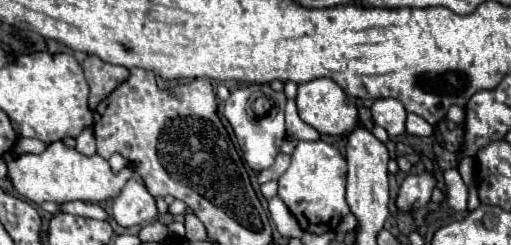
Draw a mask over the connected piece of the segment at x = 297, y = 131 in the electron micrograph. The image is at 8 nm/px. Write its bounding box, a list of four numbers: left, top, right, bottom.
[286,99,320,141]

